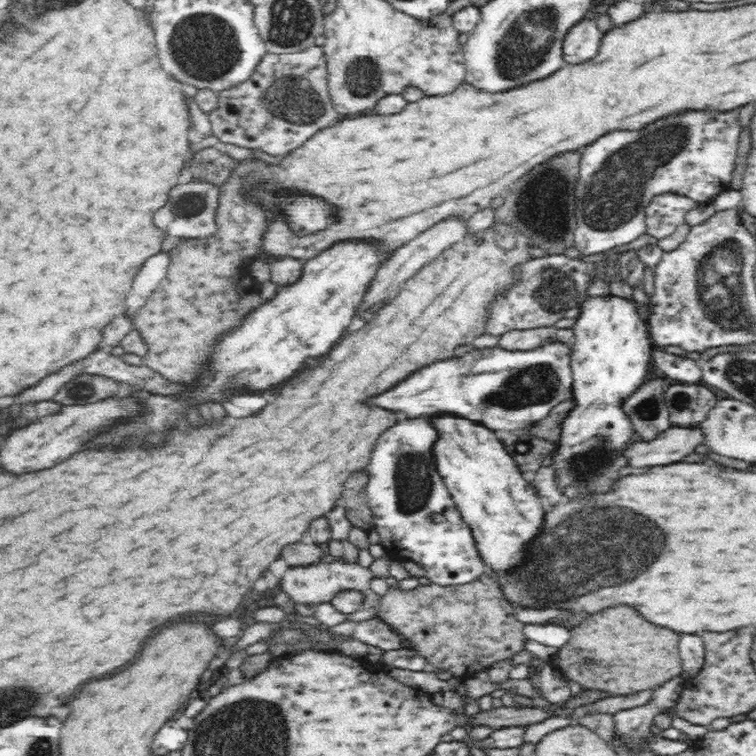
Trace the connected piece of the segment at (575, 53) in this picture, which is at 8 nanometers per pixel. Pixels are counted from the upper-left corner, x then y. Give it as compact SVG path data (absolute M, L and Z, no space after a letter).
M581 20L566 35L565 45L563 46L565 61L571 65L577 65L596 58L600 52L604 35L598 29L596 21Z

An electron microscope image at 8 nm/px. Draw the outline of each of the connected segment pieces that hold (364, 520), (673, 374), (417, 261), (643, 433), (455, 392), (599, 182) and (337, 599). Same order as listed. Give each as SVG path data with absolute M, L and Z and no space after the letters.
M365 472L357 474L356 478L346 484L342 502L338 506L344 509L346 518L354 529L368 534L373 528L373 520L367 502L367 484L368 477Z
M656 348L656 352L652 353L651 360L654 362L653 367L656 366L653 370L658 374L664 374L668 379L672 378L686 384L703 382L703 373L696 360L674 356L670 352L662 352L660 348Z
M460 215L460 218L450 216L450 218L444 218L442 222L434 224L432 228L422 232L420 236L412 238L410 242L406 242L400 248L393 249L393 256L385 262L380 273L377 274L377 280L373 282L373 286L365 298L364 305L361 306L358 313L364 312L376 302L390 299L400 290L404 282L412 278L418 271L424 269L426 265L436 261L445 250L457 245L458 242L464 241L466 236L468 236L468 219L464 215Z
M664 376L644 381L624 405L634 423L636 434L644 441L654 440L673 426L666 405L666 384L662 378Z
M546 344L535 350L474 350L462 358L436 362L402 382L398 390L382 394L378 402L390 410L408 412L410 418L449 415L466 418L490 430L526 431L528 425L544 418L550 408L572 395L571 344Z
M741 107L726 112L718 110L684 110L664 116L640 130L614 130L590 146L582 156L582 170L576 185L575 210L577 225L574 244L584 254L602 254L606 250L626 246L647 233L646 207L656 197L674 194L689 198L698 204L710 204L712 198L730 186L734 164L738 156L741 123Z
M327 559L310 566L290 567L282 575L278 591L288 594L295 604L316 607L330 603L342 614L354 614L361 608L375 614L381 596L370 588L370 580L374 577L370 568L362 567L359 563L348 564L344 561Z

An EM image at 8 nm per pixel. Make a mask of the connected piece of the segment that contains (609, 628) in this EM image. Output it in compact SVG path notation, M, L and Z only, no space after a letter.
M614 606L610 610L602 610L590 618L586 617L573 631L566 646L559 650L556 666L568 680L578 682L583 688L610 690L610 694L632 694L646 688L656 688L664 680L674 678L682 672L682 662L678 656L678 638L674 630L656 626L642 618L642 614L632 606Z

